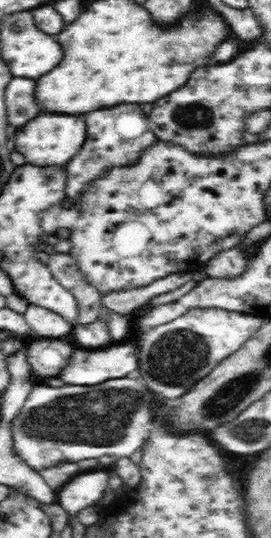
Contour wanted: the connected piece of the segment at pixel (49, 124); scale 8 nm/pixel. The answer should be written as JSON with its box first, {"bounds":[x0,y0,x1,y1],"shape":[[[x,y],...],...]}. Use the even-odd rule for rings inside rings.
{"bounds":[16,113,86,165],"shape":[[[46,113],[30,119],[16,131],[16,151],[26,155],[26,163],[30,165],[66,165],[82,147],[84,137],[86,127],[82,117]]]}

